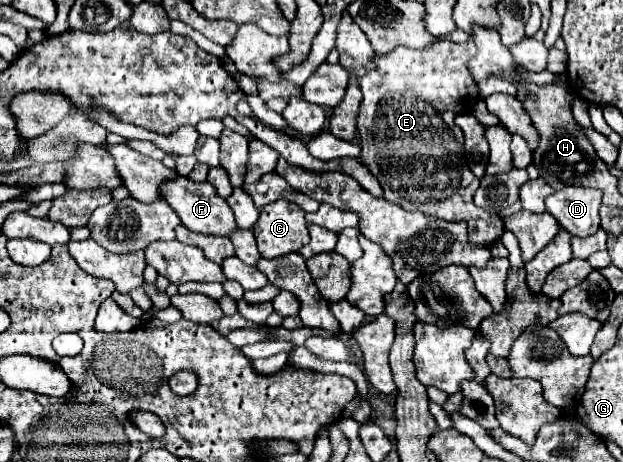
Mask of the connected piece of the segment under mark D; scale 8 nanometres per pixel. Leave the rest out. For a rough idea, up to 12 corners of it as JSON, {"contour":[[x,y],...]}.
{"contour":[[564,186],[546,210],[566,232],[600,228],[600,190]]}

